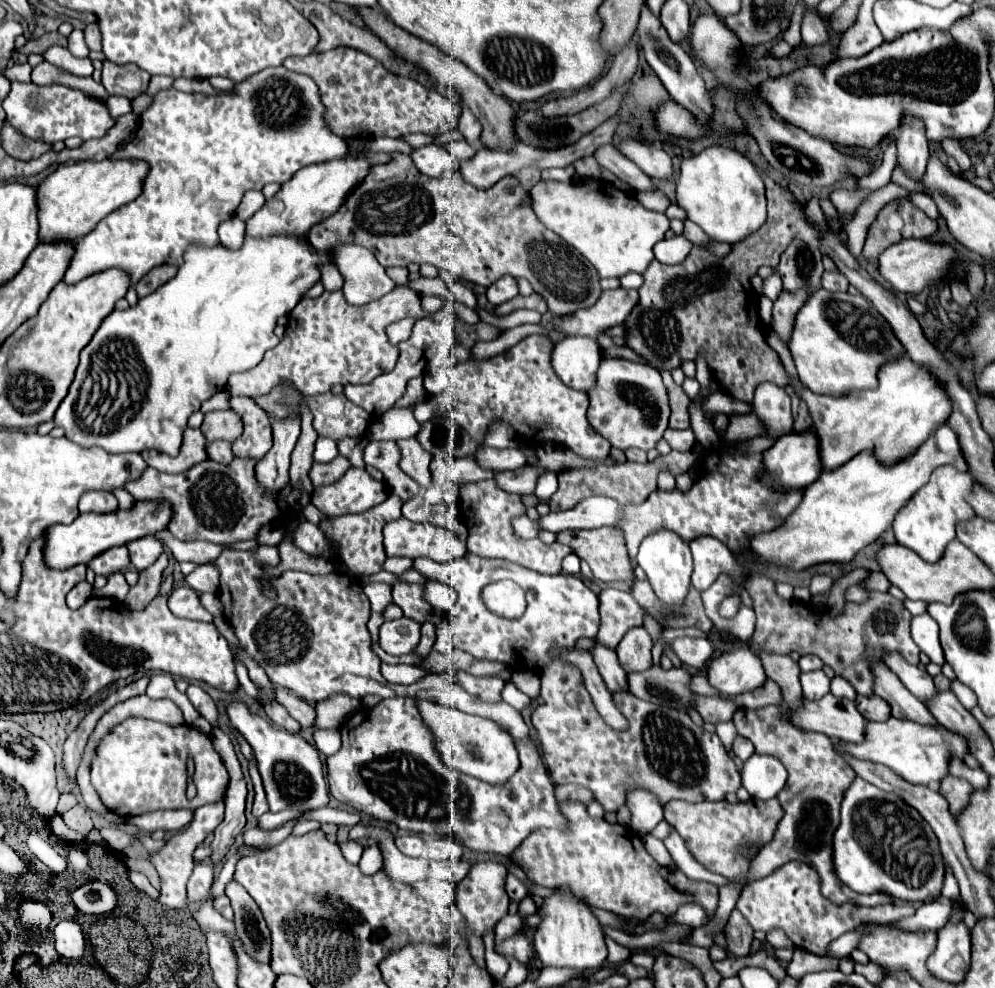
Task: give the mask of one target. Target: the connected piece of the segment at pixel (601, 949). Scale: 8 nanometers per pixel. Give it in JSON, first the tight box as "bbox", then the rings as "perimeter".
{"bbox":[534,888,608,970],"perimeter":[[[562,888],[564,894],[550,896],[544,900],[544,906],[540,908],[544,912],[544,920],[534,930],[534,948],[538,958],[544,966],[552,968],[574,968],[574,970],[598,970],[608,952],[604,944],[604,932],[600,930],[598,920],[588,910],[586,904],[582,904],[568,888]]]}

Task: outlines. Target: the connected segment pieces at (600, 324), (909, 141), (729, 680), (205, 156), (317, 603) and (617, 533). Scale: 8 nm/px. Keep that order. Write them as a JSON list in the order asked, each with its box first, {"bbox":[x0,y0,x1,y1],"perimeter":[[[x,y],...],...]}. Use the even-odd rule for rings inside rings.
[{"bbox":[554,290,638,338],"perimeter":[[[604,290],[598,304],[580,308],[570,316],[554,316],[554,330],[566,336],[592,336],[598,338],[606,328],[624,324],[630,308],[638,302],[636,290]]]},{"bbox":[896,116,930,182],"perimeter":[[[906,116],[906,124],[902,124],[896,136],[896,150],[896,164],[906,172],[910,180],[920,182],[926,172],[930,150],[926,136],[922,136],[922,124],[918,124],[918,120],[910,120]]]},{"bbox":[706,646,766,696],"perimeter":[[[744,646],[712,658],[706,674],[710,686],[722,696],[736,696],[756,690],[762,686],[762,680],[766,680],[760,658]]]},{"bbox":[64,66,348,284],"perimeter":[[[284,66],[264,68],[264,70],[256,72],[254,76],[246,78],[244,86],[238,84],[234,88],[234,92],[228,92],[228,94],[212,94],[210,96],[210,94],[186,94],[186,92],[178,92],[178,90],[162,90],[162,92],[154,94],[150,106],[140,116],[140,128],[138,128],[136,138],[130,144],[126,144],[126,148],[120,148],[114,156],[110,156],[110,158],[142,158],[142,160],[146,160],[150,164],[150,172],[148,172],[148,176],[144,180],[142,194],[134,202],[130,202],[130,204],[110,212],[90,234],[86,234],[84,238],[80,238],[74,244],[76,246],[76,254],[74,254],[72,262],[70,262],[70,268],[66,270],[64,282],[74,284],[74,282],[78,282],[78,280],[82,280],[82,278],[86,278],[86,276],[90,276],[94,272],[102,272],[106,268],[118,268],[120,266],[122,270],[126,270],[130,274],[132,284],[136,284],[142,276],[146,276],[156,266],[162,266],[162,264],[180,266],[182,264],[182,254],[186,252],[190,240],[198,242],[198,244],[216,244],[218,242],[218,232],[216,232],[218,224],[234,215],[236,206],[240,204],[244,192],[248,192],[248,190],[262,190],[262,186],[270,184],[270,182],[284,184],[286,180],[290,180],[294,176],[296,170],[300,170],[304,166],[310,166],[310,164],[316,164],[316,162],[326,162],[326,160],[342,158],[348,152],[346,140],[342,136],[336,136],[330,128],[326,128],[328,124],[324,122],[324,112],[326,112],[326,108],[324,108],[324,104],[320,100],[320,90],[318,90],[316,82],[310,76],[306,76],[306,74],[292,72],[292,70],[284,68]]]},{"bbox":[214,546,530,742],"perimeter":[[[260,546],[258,550],[246,550],[246,552],[224,550],[218,556],[218,560],[214,562],[220,570],[218,596],[224,604],[224,616],[226,616],[226,620],[230,620],[230,624],[234,624],[234,630],[238,632],[238,640],[242,640],[242,644],[246,644],[246,652],[250,652],[250,656],[254,656],[254,660],[264,668],[266,676],[270,678],[270,682],[274,682],[274,686],[288,688],[310,704],[328,700],[330,696],[336,696],[336,694],[346,694],[346,696],[356,698],[356,700],[362,700],[368,694],[380,694],[382,698],[394,698],[394,696],[426,698],[430,702],[462,710],[466,714],[484,716],[484,718],[496,722],[502,730],[506,730],[512,736],[514,742],[530,738],[530,730],[528,730],[528,726],[522,720],[518,710],[514,710],[506,702],[490,704],[490,702],[482,702],[482,700],[470,696],[468,692],[464,692],[462,688],[458,688],[454,684],[454,680],[448,672],[426,674],[424,678],[420,678],[418,682],[414,682],[410,686],[386,682],[380,674],[380,660],[370,648],[372,640],[370,640],[370,632],[366,628],[366,622],[370,618],[370,602],[368,602],[366,594],[362,592],[360,580],[356,580],[354,576],[348,576],[348,574],[312,576],[308,572],[288,570],[280,578],[274,578],[274,588],[278,592],[278,598],[266,600],[262,596],[262,590],[260,590],[260,578],[264,574],[262,566],[264,564],[276,566],[278,560],[280,560],[278,550],[274,546]],[[244,594],[246,594],[246,598],[254,598],[254,602],[250,602],[246,608],[240,604],[240,598],[244,598]]]},{"bbox":[556,528,636,586],"perimeter":[[[598,528],[598,530],[574,530],[574,532],[558,532],[556,534],[556,542],[564,544],[572,550],[572,554],[576,554],[580,560],[588,562],[592,574],[598,580],[604,582],[628,582],[630,586],[636,582],[634,570],[630,566],[628,554],[626,554],[626,542],[624,542],[624,534],[620,528]]]}]

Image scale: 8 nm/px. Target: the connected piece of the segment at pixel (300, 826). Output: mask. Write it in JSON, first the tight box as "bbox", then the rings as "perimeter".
{"bbox":[292,820,320,836],"perimeter":[[[300,820],[300,822],[294,826],[292,834],[294,834],[294,836],[300,836],[300,834],[306,834],[306,832],[318,830],[318,828],[320,828],[320,822],[316,822],[316,820]]]}

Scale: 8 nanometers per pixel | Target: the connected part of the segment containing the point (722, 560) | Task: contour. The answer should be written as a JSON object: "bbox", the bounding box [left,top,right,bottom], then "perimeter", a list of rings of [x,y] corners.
{"bbox":[690,536,742,592],"perimeter":[[[700,536],[698,540],[692,540],[690,550],[694,558],[692,586],[698,592],[704,592],[706,588],[710,588],[720,574],[728,574],[732,578],[738,578],[742,574],[740,564],[726,548],[726,544],[722,544],[720,540],[714,540],[712,536]]]}

